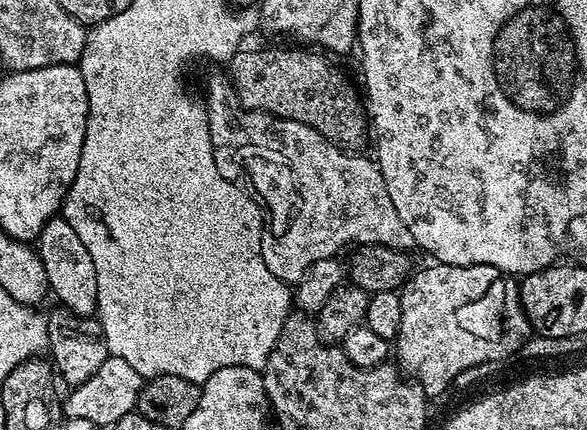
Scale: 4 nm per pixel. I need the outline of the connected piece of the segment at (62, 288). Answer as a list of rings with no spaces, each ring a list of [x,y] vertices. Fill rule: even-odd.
[[[56,215],[51,221],[47,221],[35,241],[39,257],[45,267],[50,294],[55,295],[65,307],[63,309],[70,314],[90,318],[97,311],[98,278],[95,277],[91,253],[88,253],[78,233],[71,228],[63,215]]]

